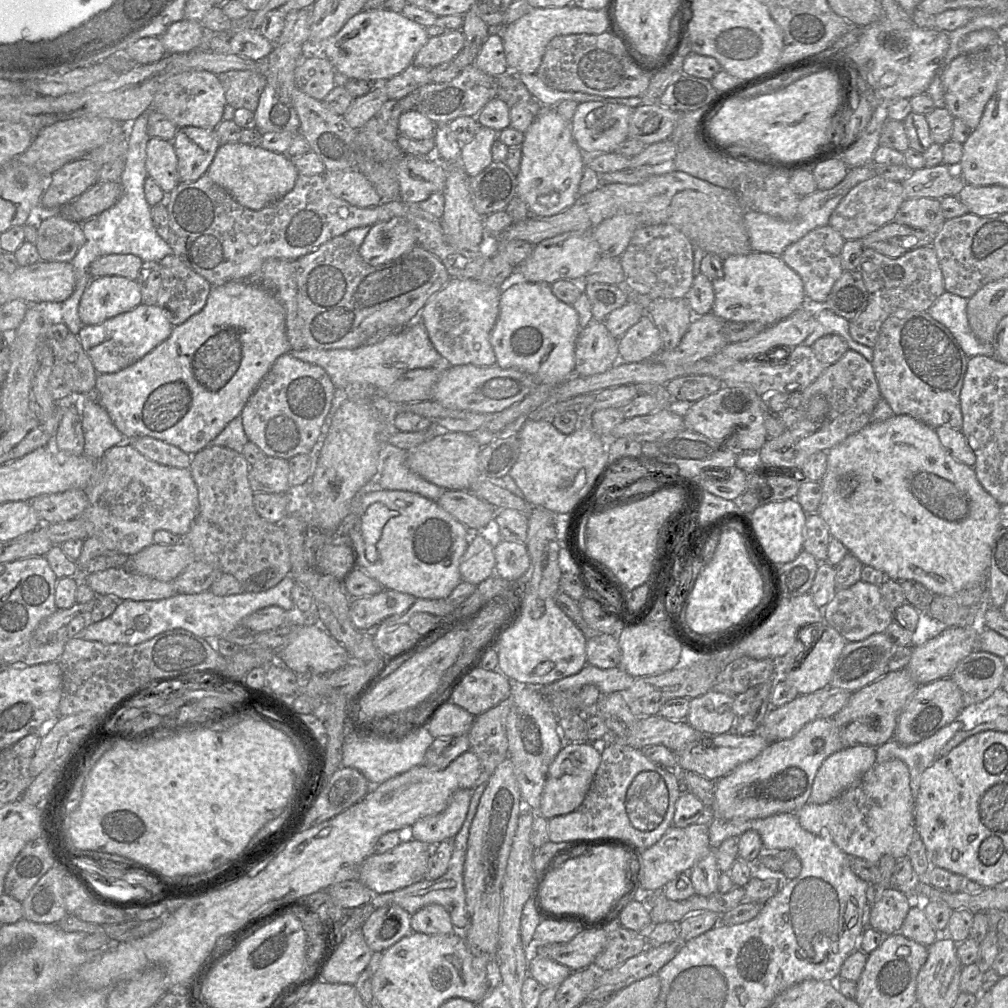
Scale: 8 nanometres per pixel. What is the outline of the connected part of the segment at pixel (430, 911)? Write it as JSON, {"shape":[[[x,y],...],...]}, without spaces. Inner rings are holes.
{"shape":[[[430,904],[411,915],[411,931],[428,935],[453,934],[456,931],[446,909],[439,904]]]}

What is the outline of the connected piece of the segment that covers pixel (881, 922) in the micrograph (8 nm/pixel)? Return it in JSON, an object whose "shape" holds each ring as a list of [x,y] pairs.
{"shape":[[[886,887],[878,893],[877,900],[871,905],[869,927],[885,936],[897,933],[910,909],[910,898],[899,889]]]}

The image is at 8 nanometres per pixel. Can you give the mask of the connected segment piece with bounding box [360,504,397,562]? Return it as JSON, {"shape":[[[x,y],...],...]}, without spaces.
{"shape":[[[374,504],[369,507],[367,514],[360,517],[365,555],[370,562],[378,561],[379,554],[375,544],[380,539],[385,524],[395,515],[396,511],[391,511],[382,504]]]}

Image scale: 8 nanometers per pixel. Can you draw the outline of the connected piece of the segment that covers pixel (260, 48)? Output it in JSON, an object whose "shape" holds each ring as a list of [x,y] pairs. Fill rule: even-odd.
{"shape":[[[244,29],[228,35],[229,52],[254,61],[264,61],[274,43],[262,36],[258,30]]]}

